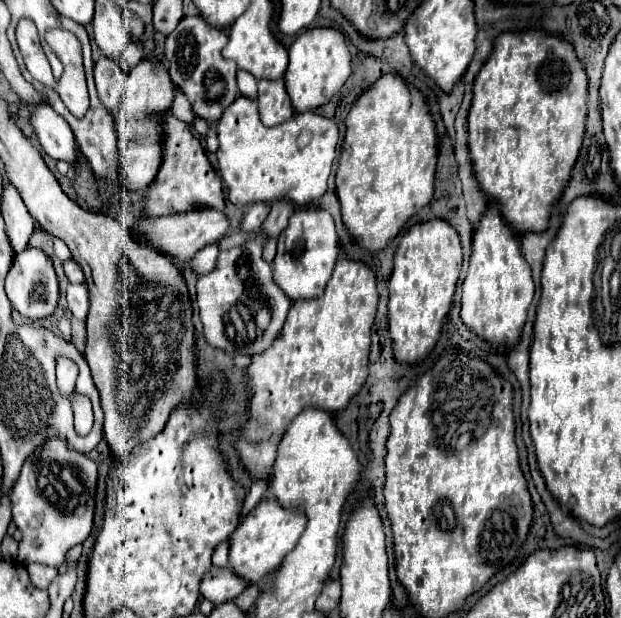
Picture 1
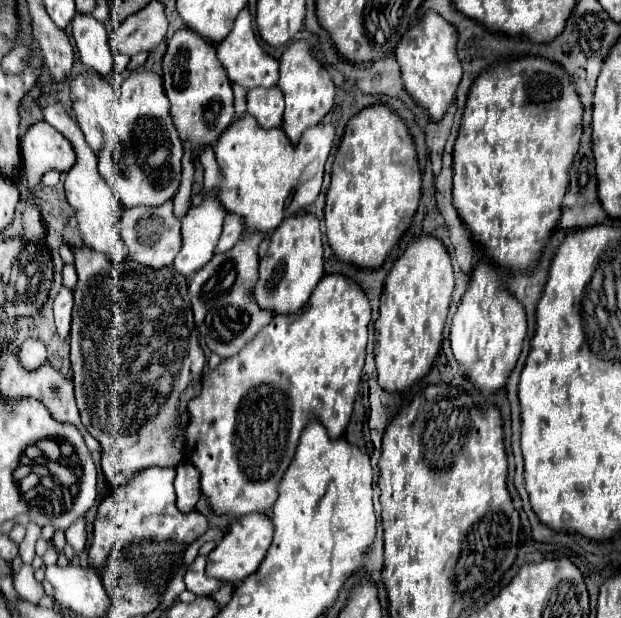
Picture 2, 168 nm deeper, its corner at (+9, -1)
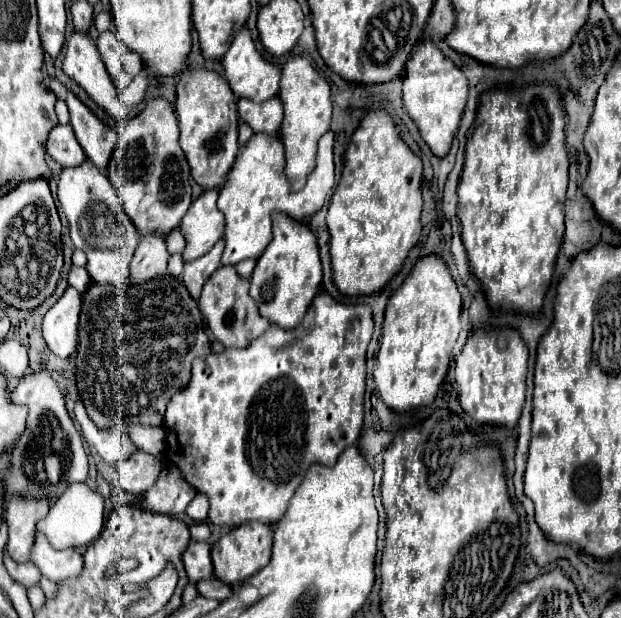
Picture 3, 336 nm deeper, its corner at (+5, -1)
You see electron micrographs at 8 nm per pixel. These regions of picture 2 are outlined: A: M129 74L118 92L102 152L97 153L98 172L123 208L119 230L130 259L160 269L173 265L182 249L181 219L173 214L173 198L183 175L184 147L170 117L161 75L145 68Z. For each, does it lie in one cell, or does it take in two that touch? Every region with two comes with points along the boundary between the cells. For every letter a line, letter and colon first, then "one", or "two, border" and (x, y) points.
A: two, border (172, 201), (169, 200), (157, 206), (136, 205), (123, 209)

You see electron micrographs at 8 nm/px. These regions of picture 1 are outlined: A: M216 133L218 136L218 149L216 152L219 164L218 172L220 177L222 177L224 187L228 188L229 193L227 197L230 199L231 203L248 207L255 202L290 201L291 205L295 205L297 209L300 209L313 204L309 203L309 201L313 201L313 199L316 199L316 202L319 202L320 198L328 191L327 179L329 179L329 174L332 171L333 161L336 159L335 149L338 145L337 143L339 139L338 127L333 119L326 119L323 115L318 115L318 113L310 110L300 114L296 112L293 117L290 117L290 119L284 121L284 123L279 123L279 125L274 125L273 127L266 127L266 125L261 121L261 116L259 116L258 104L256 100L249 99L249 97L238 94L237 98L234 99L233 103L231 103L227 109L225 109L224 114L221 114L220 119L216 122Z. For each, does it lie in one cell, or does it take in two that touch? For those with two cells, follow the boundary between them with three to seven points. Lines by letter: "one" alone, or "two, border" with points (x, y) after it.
A: one

